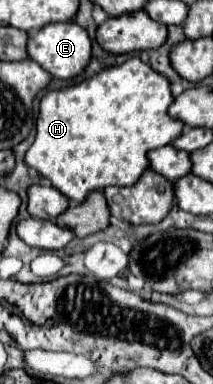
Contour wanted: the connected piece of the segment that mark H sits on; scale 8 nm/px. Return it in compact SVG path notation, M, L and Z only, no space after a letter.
M130 57L128 61L124 61L124 63L118 65L118 67L116 67L116 65L114 65L114 67L108 67L108 69L104 69L104 71L96 73L94 77L84 79L84 81L78 83L78 85L70 85L70 87L64 87L64 89L50 89L50 91L46 91L46 95L40 99L38 119L36 119L36 139L34 139L34 143L30 145L30 149L26 151L26 155L24 155L24 163L26 163L28 167L36 169L42 177L50 179L52 185L54 185L60 193L64 193L70 201L74 201L74 203L82 203L82 201L88 197L88 191L94 191L94 189L104 189L104 187L108 187L108 185L132 185L132 183L136 183L138 175L142 175L144 169L148 167L148 157L146 157L146 153L148 153L150 149L170 145L172 139L176 139L176 135L180 135L180 131L182 131L182 127L184 127L182 121L176 121L176 119L168 117L168 107L170 107L172 101L174 101L174 97L172 97L172 93L170 93L170 83L168 83L168 79L162 77L160 73L156 73L150 65L146 65L146 63L140 61L138 57Z

